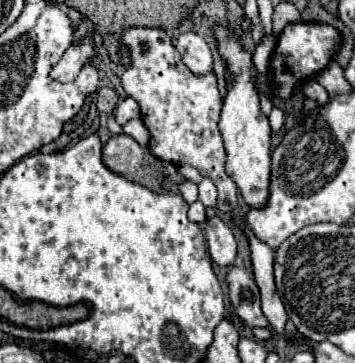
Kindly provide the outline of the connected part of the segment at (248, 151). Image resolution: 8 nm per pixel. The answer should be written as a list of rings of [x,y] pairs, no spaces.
[[[216,26],[214,34],[218,40],[218,50],[232,76],[220,118],[220,132],[224,136],[224,148],[228,154],[226,172],[236,182],[244,202],[250,208],[264,208],[270,194],[270,126],[268,118],[260,112],[260,98],[252,78],[252,56],[244,52],[242,44],[230,28]]]

